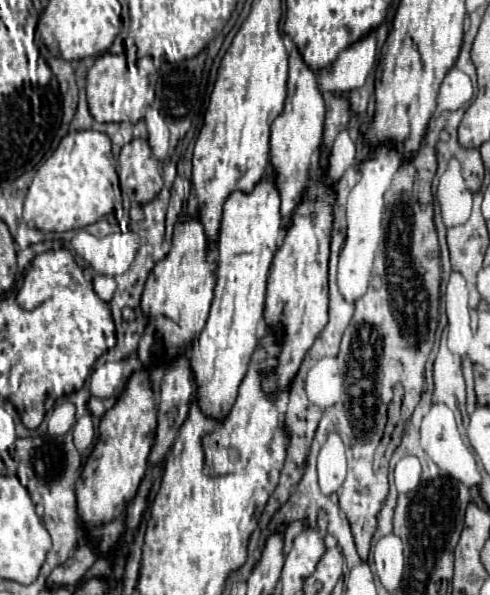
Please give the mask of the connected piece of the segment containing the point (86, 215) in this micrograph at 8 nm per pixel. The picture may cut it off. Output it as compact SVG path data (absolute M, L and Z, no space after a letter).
M76 131L74 137L64 137L56 151L44 161L44 165L36 171L34 181L24 199L24 221L32 229L40 229L44 233L54 231L70 231L82 229L86 225L96 223L108 213L114 213L114 189L110 183L110 173L114 171L110 137L100 131Z

